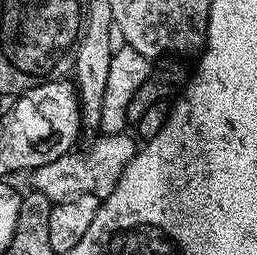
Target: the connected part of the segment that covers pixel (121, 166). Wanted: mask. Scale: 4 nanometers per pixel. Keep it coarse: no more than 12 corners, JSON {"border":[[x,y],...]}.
{"border":[[129,132],[107,133],[33,170],[52,203],[106,197],[136,152]]}

